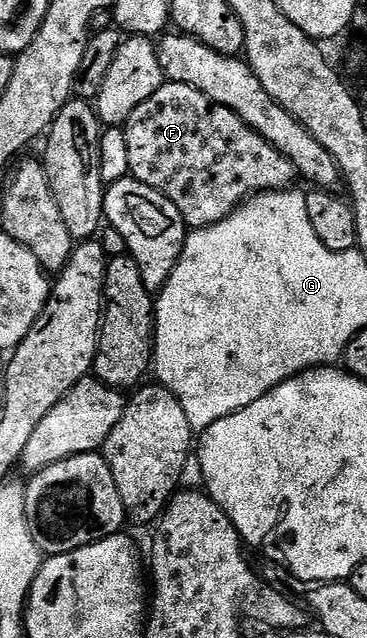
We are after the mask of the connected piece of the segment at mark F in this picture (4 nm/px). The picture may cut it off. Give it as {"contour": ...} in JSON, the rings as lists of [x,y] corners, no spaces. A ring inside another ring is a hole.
{"contour":[[[163,82],[160,89],[156,89],[156,93],[152,93],[152,97],[148,97],[148,101],[141,103],[135,111],[130,114],[130,118],[124,124],[124,130],[127,137],[128,145],[128,165],[130,166],[129,174],[133,178],[138,179],[144,185],[148,185],[152,189],[156,189],[164,197],[168,197],[168,201],[172,201],[172,205],[176,205],[176,209],[180,209],[180,217],[186,223],[187,228],[197,229],[200,227],[210,227],[214,223],[218,223],[224,217],[228,217],[241,203],[246,202],[252,195],[261,195],[264,191],[284,191],[291,186],[290,183],[296,179],[296,172],[292,161],[288,161],[288,157],[284,157],[273,145],[264,137],[260,137],[258,131],[253,131],[251,127],[243,121],[236,113],[232,113],[232,109],[221,107],[219,103],[213,103],[204,93],[200,93],[200,89],[192,89],[192,85],[180,85],[179,83]]]}

